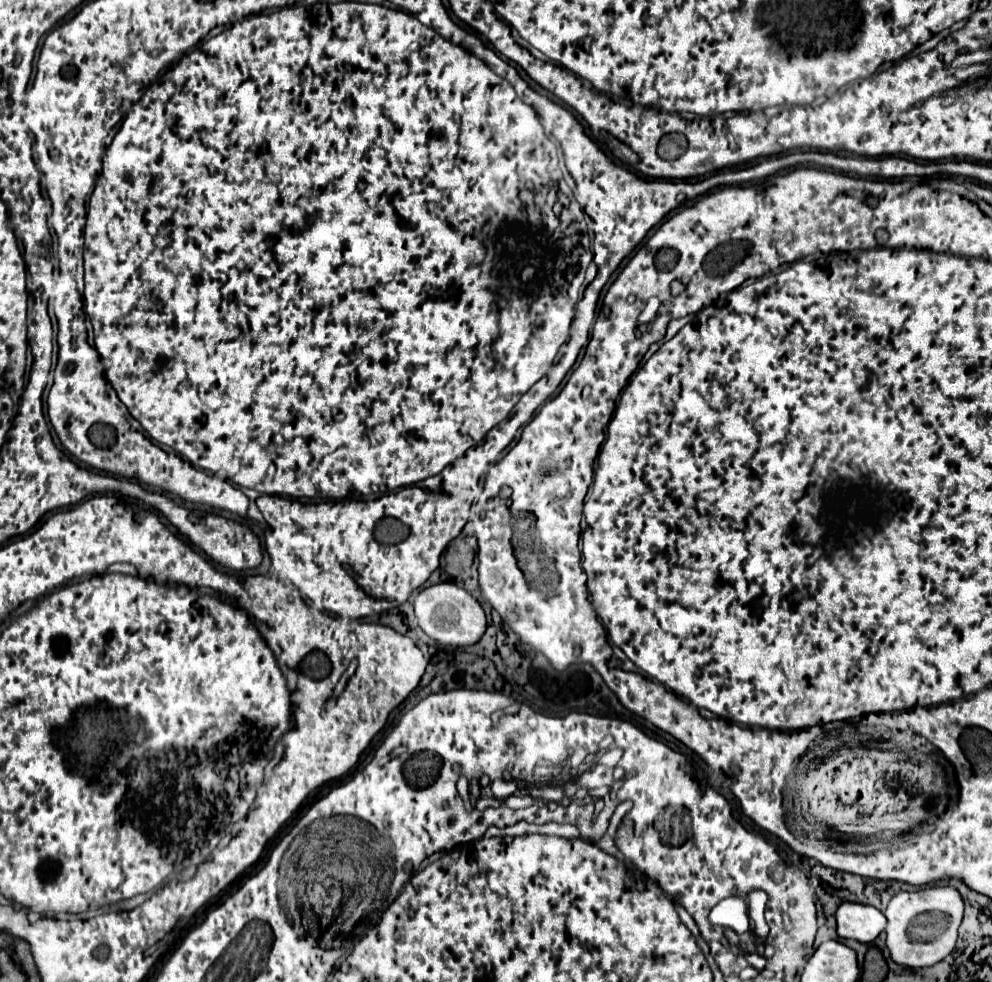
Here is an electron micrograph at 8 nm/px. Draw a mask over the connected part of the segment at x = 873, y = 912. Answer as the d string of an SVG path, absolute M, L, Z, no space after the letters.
M855 902L841 904L835 916L839 938L853 938L863 944L873 942L887 924L885 916L877 908Z

